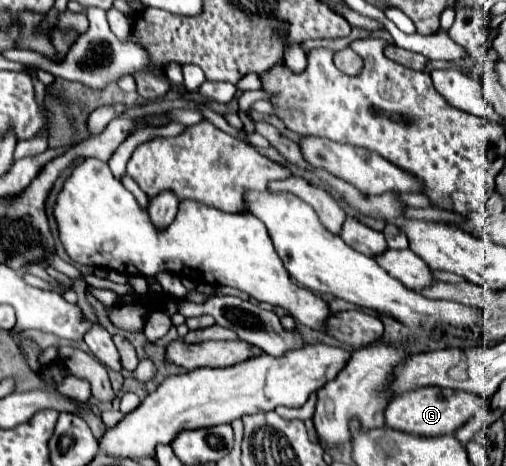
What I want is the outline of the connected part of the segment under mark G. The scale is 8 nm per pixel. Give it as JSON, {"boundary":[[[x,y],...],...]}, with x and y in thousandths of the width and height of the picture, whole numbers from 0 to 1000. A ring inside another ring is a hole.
{"boundary":[[[842,828],[783,850],[763,871],[759,897],[763,897],[763,914],[775,923],[791,923],[818,936],[877,936],[877,931],[897,931],[921,901],[929,901],[945,880],[953,880],[960,863],[964,858],[945,845],[901,841],[901,837],[889,841],[885,833]]]}

